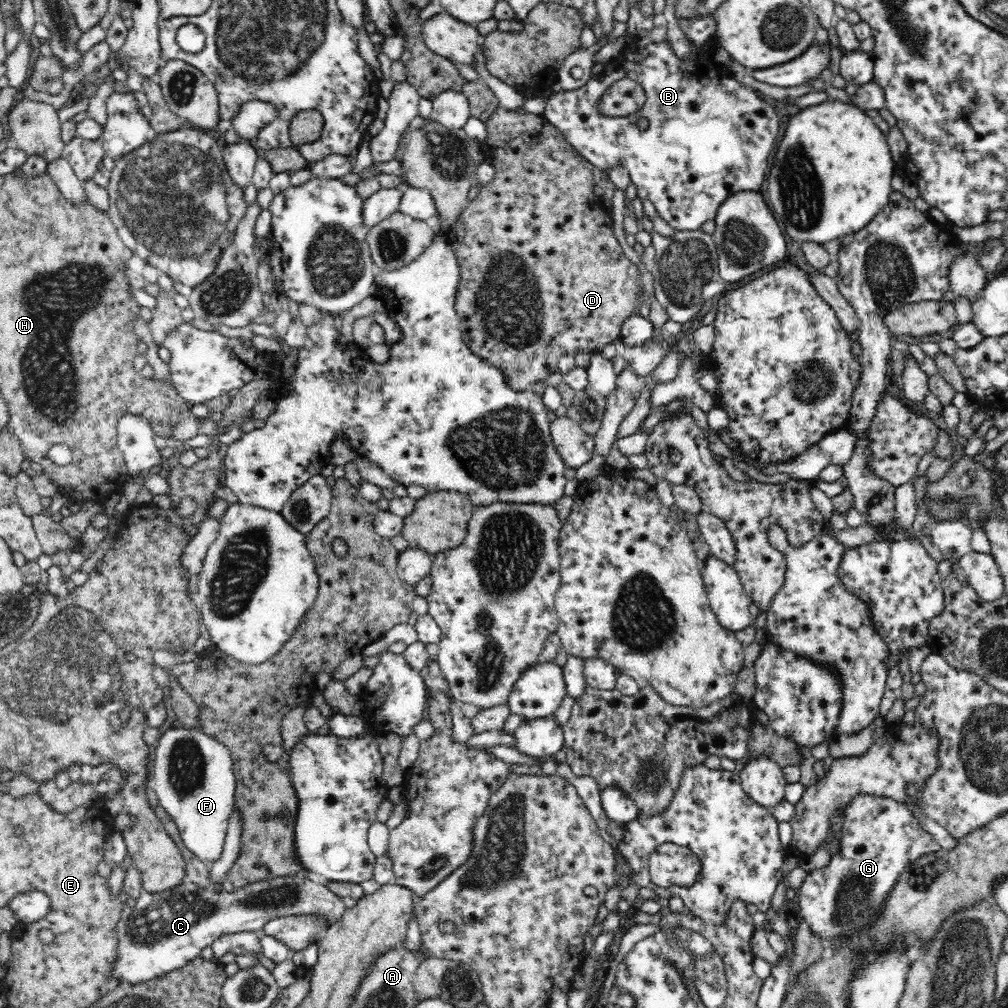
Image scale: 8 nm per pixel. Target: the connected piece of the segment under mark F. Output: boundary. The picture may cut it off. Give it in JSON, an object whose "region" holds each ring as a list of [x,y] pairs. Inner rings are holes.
{"region":[[[167,725],[167,730],[151,748],[151,754],[154,754],[155,770],[148,784],[153,787],[160,807],[174,820],[182,844],[196,855],[196,859],[210,864],[216,862],[221,857],[227,828],[235,809],[236,776],[229,750],[207,733],[186,726],[178,728]]]}

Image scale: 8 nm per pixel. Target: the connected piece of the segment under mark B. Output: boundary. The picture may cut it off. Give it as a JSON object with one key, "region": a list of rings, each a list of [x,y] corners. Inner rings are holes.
{"region":[[[708,15],[702,17],[690,19],[682,19],[680,26],[684,31],[684,34],[696,44],[696,56],[690,60],[679,60],[672,50],[668,47],[666,41],[662,41],[658,44],[650,43],[644,49],[638,49],[634,41],[626,49],[627,53],[620,54],[618,57],[607,62],[604,71],[600,77],[596,80],[589,79],[589,81],[580,88],[573,91],[560,91],[552,95],[545,104],[545,110],[542,115],[552,123],[554,127],[559,129],[563,134],[566,141],[568,141],[573,148],[575,148],[585,160],[590,161],[595,167],[599,169],[609,169],[616,164],[623,164],[630,173],[631,181],[636,184],[637,194],[640,198],[648,198],[653,202],[655,210],[660,215],[660,218],[664,218],[672,228],[678,230],[698,230],[700,226],[704,226],[707,220],[713,220],[716,216],[716,212],[720,204],[728,198],[734,192],[740,192],[744,190],[760,190],[762,182],[764,182],[764,176],[766,176],[766,168],[768,168],[768,158],[770,158],[770,152],[776,144],[776,136],[778,136],[778,126],[780,120],[778,114],[774,110],[773,105],[769,100],[764,99],[758,93],[752,92],[745,88],[740,81],[732,78],[730,72],[725,67],[717,66],[713,63],[712,53],[716,42],[716,26],[714,24],[714,17]],[[622,79],[635,80],[644,89],[647,99],[644,106],[640,108],[637,114],[628,117],[605,117],[601,110],[599,110],[599,100],[602,95],[605,95],[606,90]]]}

